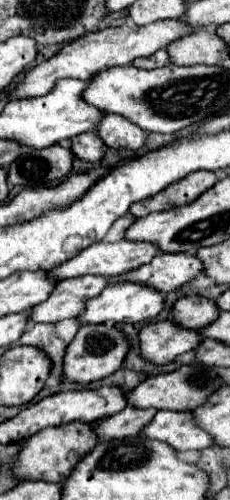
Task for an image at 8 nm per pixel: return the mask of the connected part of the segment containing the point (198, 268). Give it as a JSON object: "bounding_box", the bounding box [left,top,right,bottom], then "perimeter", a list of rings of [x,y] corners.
{"bounding_box":[109,254,203,292],"perimeter":[[[159,254],[153,258],[151,264],[145,264],[121,278],[111,278],[109,282],[121,282],[121,280],[137,280],[139,284],[153,284],[155,288],[161,288],[161,292],[173,292],[181,288],[183,284],[191,282],[197,274],[203,272],[203,262],[197,256],[191,254]]]}

